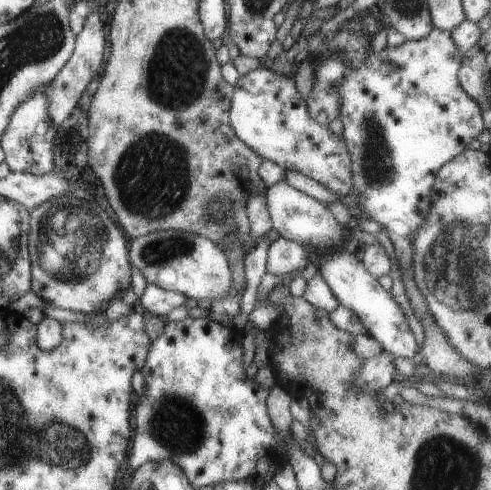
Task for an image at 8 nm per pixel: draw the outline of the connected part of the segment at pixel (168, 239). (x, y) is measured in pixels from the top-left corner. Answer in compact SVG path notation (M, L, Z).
M159 230L134 238L131 242L129 261L157 287L182 293L197 302L203 299L211 302L222 300L234 287L232 269L224 249L208 237L188 231Z

